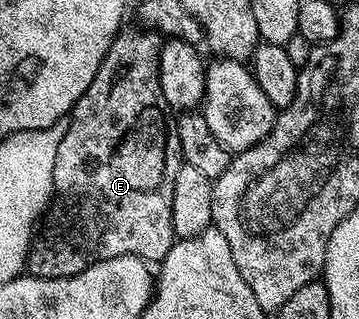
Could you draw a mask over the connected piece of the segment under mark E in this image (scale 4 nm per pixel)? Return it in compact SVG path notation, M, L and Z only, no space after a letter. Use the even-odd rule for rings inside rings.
M121 28L110 43L98 75L94 75L67 118L66 135L60 137L58 159L54 159L54 196L28 247L26 269L33 277L73 277L102 259L118 255L134 255L149 263L159 263L178 240L172 208L174 179L178 179L182 154L177 118L162 95L158 75L162 37L155 29L128 28Z

